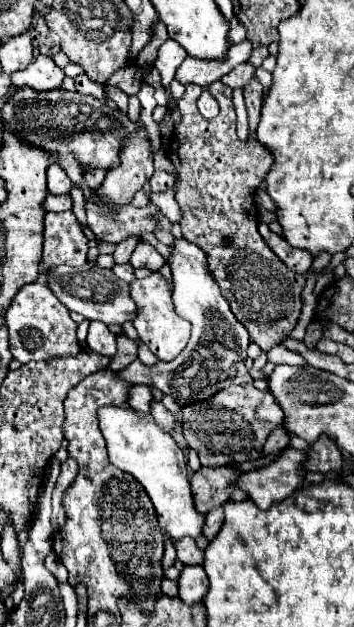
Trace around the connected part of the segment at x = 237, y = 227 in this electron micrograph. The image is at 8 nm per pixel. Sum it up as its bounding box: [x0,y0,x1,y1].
[166,81,306,351]

